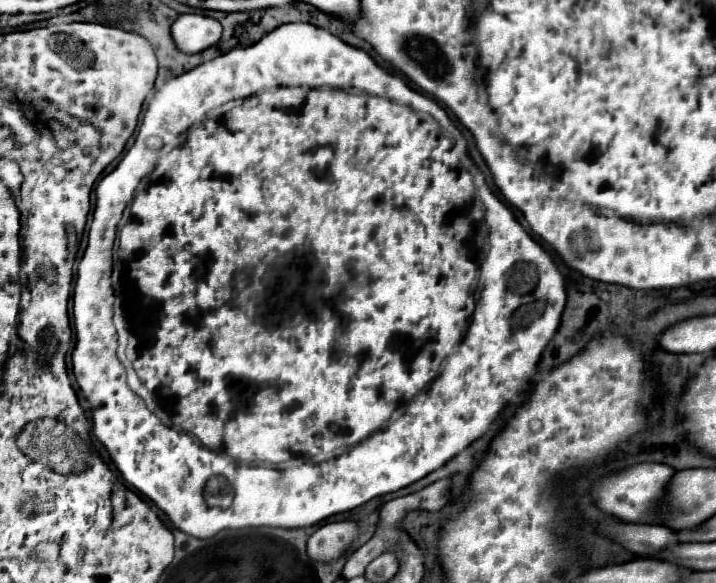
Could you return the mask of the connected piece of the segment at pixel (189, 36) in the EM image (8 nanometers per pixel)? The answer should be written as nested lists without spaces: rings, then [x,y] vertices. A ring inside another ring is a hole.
[[[178,15],[178,19],[172,23],[172,39],[174,45],[188,53],[200,53],[212,45],[216,45],[222,37],[222,25],[212,19],[212,17],[204,17],[204,15]]]

